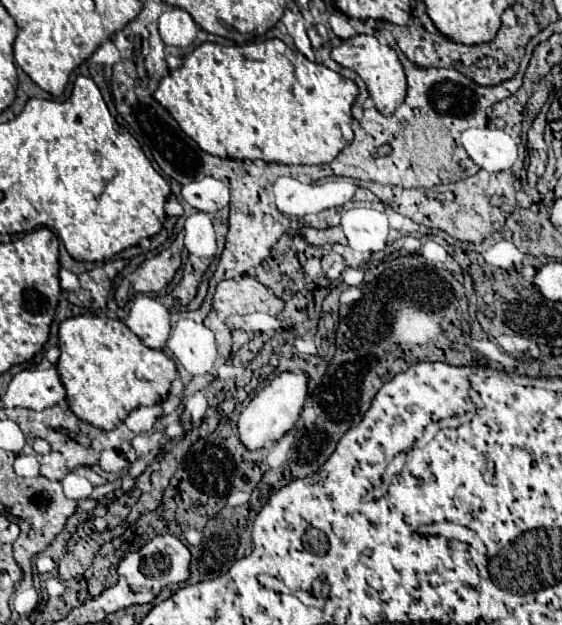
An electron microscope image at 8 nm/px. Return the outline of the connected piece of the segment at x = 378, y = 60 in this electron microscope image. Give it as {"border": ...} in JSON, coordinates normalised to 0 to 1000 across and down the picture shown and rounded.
{"border":[[[635,54],[621,64],[610,64],[603,74],[596,74],[589,80],[589,93],[607,102],[610,109],[632,112],[642,128],[653,138],[657,157],[667,163],[667,173],[681,182],[681,186],[696,186],[706,170],[714,170],[721,147],[724,147],[724,128],[717,118],[717,106],[703,86],[703,80],[696,80],[689,70],[678,70],[667,58],[653,58],[653,54]]]}

